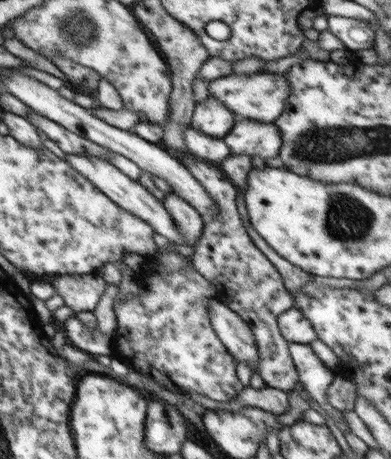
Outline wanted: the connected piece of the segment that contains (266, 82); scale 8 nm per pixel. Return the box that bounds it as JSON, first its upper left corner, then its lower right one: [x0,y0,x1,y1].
[209,72,290,122]

